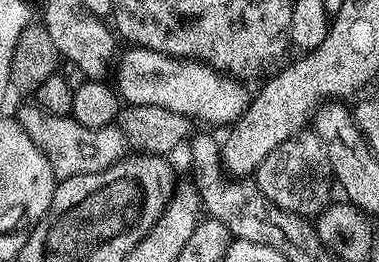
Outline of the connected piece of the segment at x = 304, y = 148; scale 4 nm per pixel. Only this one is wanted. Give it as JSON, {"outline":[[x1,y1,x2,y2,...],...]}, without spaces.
{"outline":[[303,131,295,137,284,139,284,143,280,143,280,147,276,147,268,159,264,159,264,163,260,163,256,184,268,199,272,199,272,203,276,203,276,207,294,213,297,217,317,218,332,201,332,174,324,143,313,131]]}

